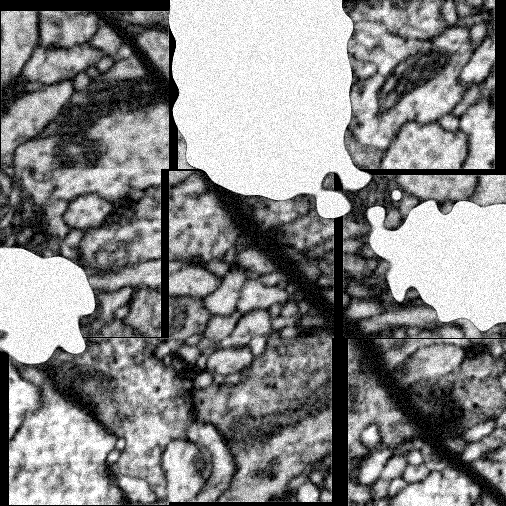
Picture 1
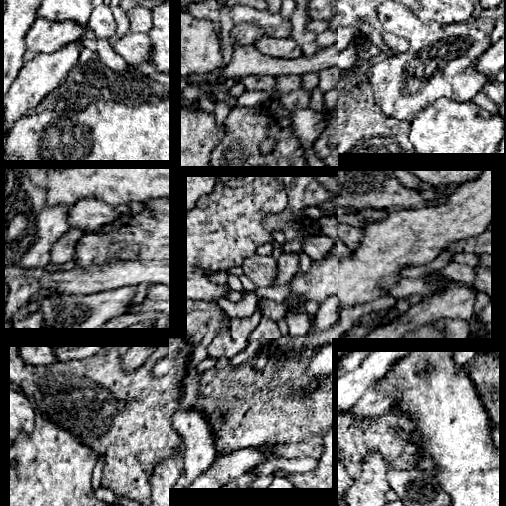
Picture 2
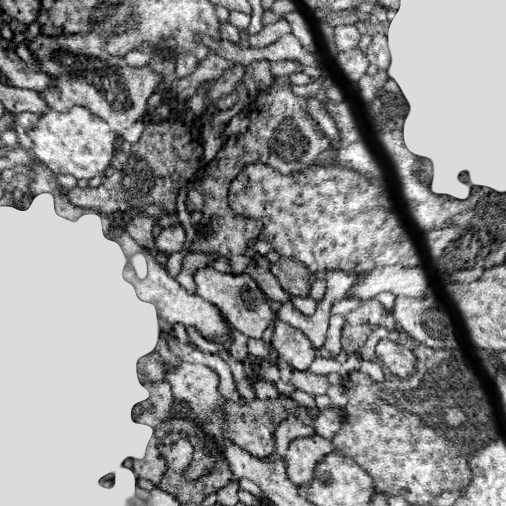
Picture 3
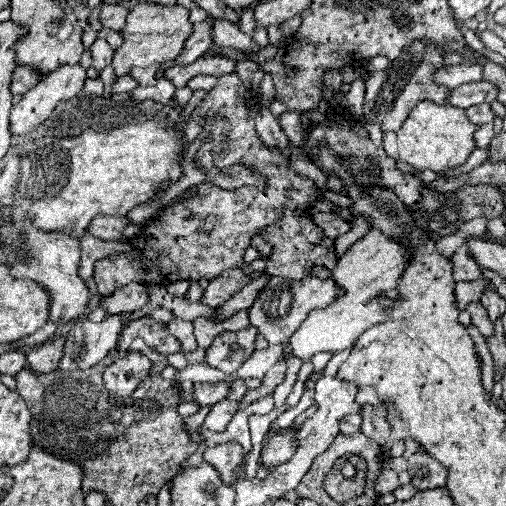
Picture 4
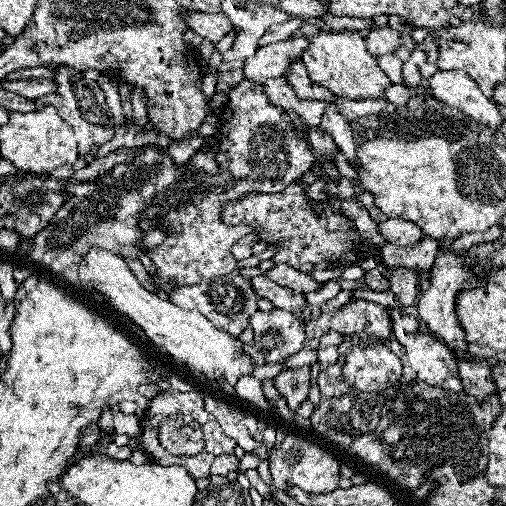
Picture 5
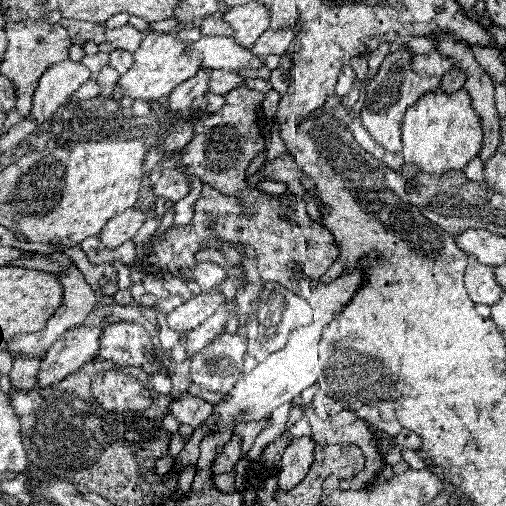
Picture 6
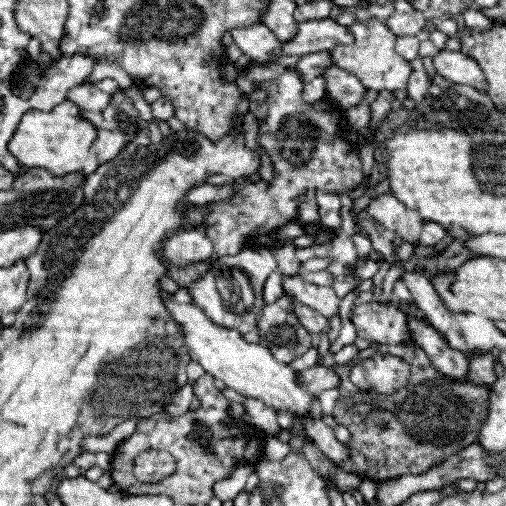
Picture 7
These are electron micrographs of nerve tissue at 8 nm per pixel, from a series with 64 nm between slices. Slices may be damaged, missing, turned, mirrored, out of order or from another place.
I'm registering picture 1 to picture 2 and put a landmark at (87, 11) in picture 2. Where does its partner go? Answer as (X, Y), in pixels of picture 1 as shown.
(85, 38)

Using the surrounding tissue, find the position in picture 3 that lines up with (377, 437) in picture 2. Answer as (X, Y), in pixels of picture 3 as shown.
(144, 410)

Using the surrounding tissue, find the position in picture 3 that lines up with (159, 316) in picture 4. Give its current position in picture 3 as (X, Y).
(361, 304)

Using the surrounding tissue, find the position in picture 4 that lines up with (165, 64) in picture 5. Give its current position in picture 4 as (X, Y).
(312, 51)

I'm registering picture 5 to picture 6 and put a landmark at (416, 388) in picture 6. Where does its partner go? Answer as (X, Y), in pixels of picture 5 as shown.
(97, 370)

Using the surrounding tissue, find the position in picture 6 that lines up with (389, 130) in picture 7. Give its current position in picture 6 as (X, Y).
(136, 138)

